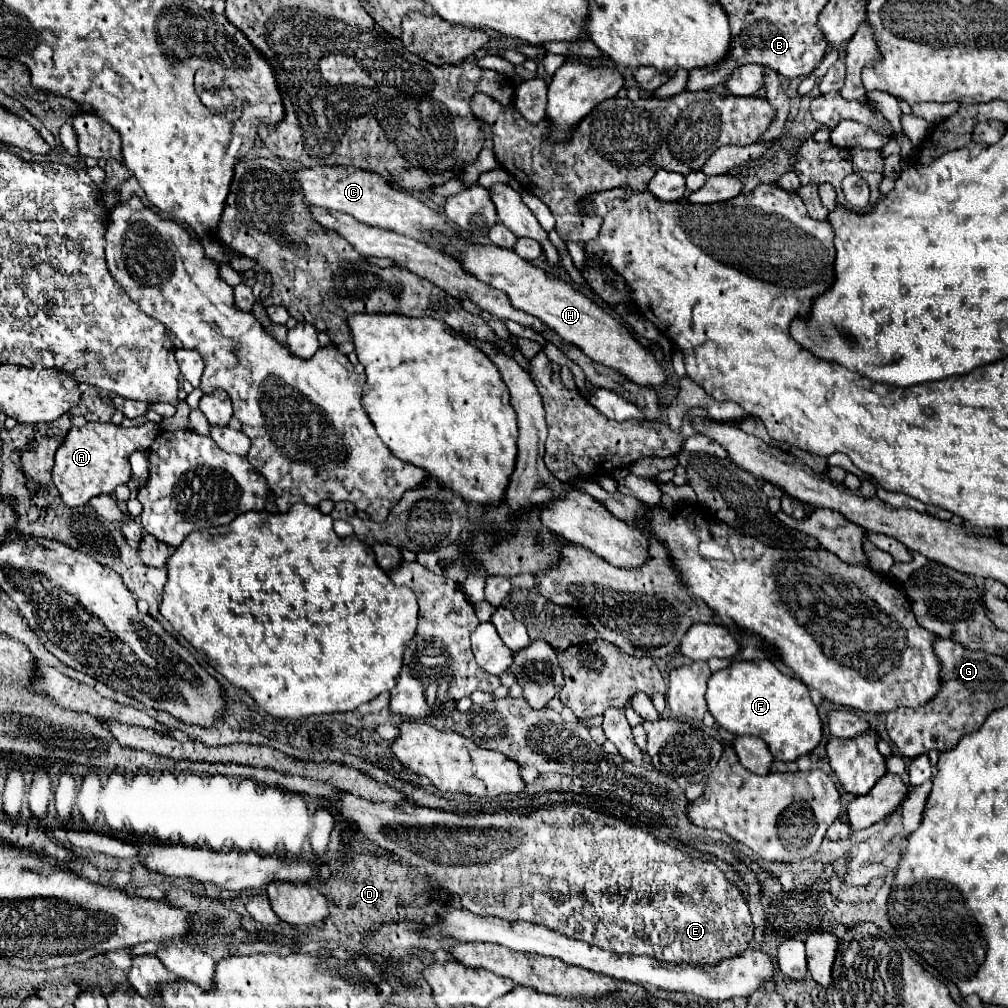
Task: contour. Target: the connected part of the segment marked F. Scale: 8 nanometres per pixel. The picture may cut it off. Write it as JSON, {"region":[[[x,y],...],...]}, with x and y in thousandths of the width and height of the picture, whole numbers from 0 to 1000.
{"region":[[[764,654],[728,656],[724,662],[708,668],[700,686],[702,705],[710,717],[728,729],[750,729],[760,735],[768,753],[790,755],[806,747],[815,735],[815,713],[804,693],[802,682],[774,668]]]}

